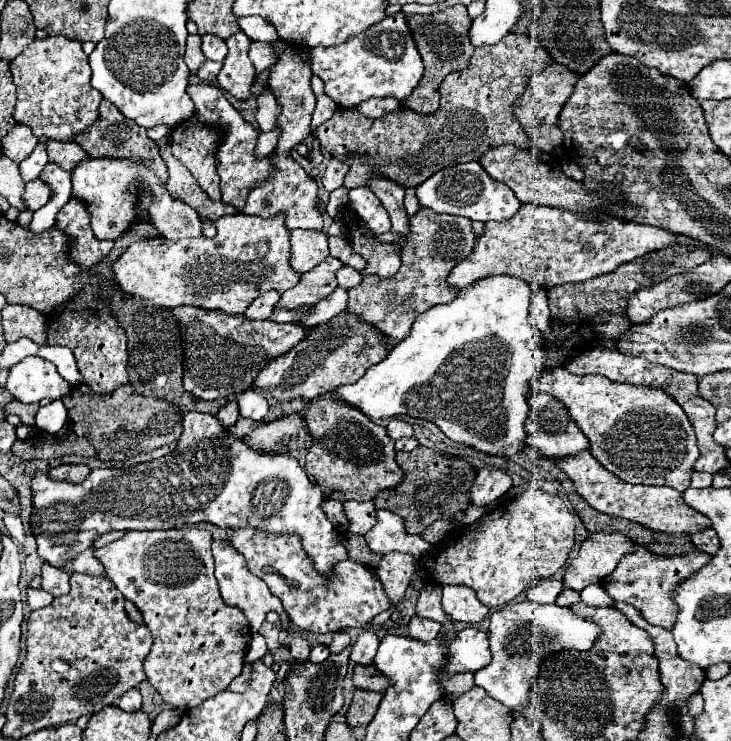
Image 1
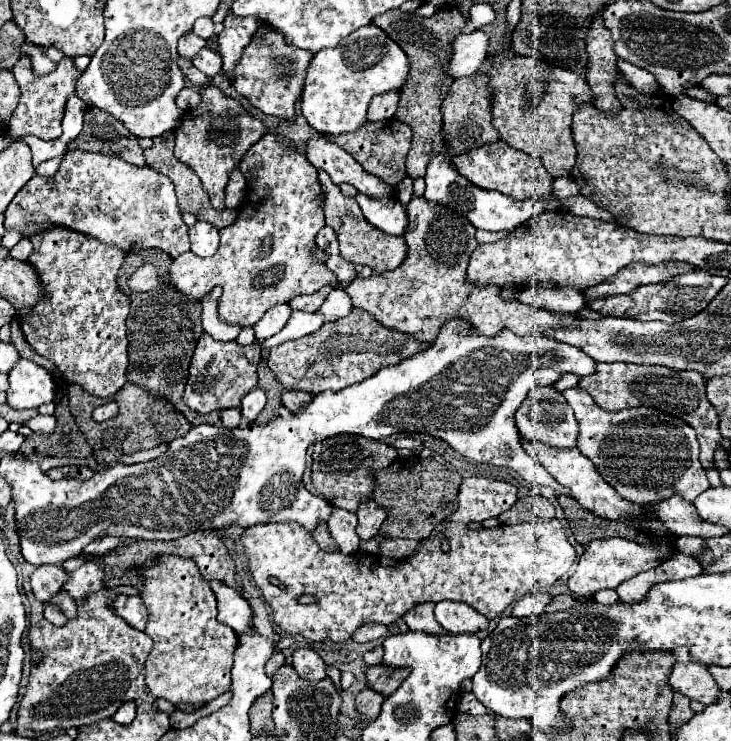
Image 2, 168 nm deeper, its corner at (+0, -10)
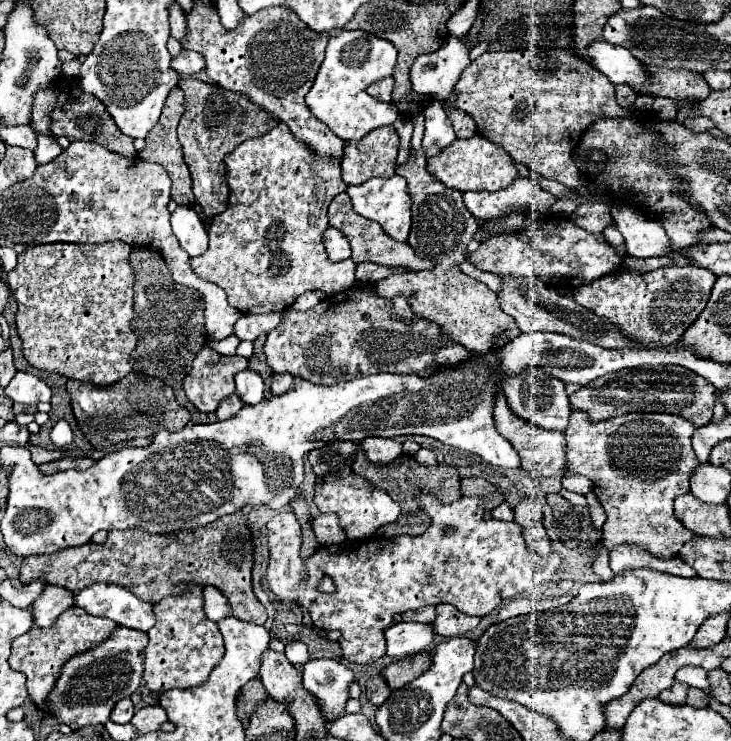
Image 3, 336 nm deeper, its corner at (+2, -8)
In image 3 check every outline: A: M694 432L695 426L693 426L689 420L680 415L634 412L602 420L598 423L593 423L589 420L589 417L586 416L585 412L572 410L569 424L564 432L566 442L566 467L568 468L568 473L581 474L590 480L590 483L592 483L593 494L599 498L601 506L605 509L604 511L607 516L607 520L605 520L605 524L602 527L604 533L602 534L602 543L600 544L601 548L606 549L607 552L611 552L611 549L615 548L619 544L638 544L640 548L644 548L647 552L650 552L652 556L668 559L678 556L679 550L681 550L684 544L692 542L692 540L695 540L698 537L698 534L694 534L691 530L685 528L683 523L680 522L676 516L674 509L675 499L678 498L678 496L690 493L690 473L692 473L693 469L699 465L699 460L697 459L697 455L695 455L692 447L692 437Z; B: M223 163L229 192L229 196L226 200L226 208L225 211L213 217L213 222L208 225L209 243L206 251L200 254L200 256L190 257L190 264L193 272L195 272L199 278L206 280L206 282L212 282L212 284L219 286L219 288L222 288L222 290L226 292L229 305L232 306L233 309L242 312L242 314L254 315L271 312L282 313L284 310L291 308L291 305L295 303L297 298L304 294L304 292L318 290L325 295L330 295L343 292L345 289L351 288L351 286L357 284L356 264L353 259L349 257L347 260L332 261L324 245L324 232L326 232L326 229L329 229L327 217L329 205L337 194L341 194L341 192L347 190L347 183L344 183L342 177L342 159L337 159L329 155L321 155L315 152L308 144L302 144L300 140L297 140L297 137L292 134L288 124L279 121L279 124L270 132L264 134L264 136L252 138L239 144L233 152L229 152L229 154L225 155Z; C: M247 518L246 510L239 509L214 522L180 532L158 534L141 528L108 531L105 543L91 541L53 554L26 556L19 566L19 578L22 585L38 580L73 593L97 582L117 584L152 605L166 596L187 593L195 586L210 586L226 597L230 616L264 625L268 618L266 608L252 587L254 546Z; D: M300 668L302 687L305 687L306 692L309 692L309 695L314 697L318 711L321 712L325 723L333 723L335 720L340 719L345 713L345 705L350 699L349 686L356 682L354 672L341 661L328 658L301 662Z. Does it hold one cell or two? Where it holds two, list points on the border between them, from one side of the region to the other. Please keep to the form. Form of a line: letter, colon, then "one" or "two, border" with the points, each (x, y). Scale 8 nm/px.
A: one
B: one
C: one
D: one

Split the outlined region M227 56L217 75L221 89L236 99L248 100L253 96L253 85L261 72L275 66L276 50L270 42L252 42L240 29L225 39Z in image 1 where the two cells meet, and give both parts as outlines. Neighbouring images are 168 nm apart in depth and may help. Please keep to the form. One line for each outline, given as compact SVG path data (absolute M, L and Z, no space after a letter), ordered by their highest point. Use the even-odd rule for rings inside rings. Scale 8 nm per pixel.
M240 29L225 39L227 56L217 75L221 89L236 99L248 100L253 96L253 85L257 82L254 63L249 59L249 46L253 43L247 33Z
M254 41L248 50L249 59L254 63L256 77L259 77L261 72L275 66L278 61L276 50L272 48L270 42Z

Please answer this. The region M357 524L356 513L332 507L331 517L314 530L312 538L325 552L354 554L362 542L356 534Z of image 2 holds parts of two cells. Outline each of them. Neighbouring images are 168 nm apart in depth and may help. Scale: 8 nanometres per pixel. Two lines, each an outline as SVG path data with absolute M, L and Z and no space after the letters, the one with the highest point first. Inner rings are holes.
M332 507L332 514L326 526L342 553L350 555L358 552L362 540L356 534L357 524L356 513Z
M322 523L322 525L318 526L318 529L314 530L312 538L314 538L318 546L322 550L325 550L325 552L333 553L339 551L339 545L337 545L337 542L329 534L326 523Z

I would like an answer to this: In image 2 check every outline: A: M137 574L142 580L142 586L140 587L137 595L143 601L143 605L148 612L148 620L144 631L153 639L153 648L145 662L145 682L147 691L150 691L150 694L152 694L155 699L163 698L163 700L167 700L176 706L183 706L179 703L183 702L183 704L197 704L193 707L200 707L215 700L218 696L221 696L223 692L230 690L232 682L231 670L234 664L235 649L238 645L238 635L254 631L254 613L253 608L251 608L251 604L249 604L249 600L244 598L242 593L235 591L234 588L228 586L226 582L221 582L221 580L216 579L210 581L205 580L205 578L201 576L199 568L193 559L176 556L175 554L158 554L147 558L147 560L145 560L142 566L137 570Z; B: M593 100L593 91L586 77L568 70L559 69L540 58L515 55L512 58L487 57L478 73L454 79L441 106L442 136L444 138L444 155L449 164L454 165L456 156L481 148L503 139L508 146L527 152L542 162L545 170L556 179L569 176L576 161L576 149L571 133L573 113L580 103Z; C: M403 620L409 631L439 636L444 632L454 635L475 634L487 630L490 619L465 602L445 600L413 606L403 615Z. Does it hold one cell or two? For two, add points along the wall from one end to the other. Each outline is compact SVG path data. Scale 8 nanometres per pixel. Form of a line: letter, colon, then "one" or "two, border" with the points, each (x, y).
A: two, border (209, 581), (209, 587), (216, 600), (216, 617), (228, 625), (237, 635)
B: two, border (478, 73), (484, 72), (489, 78), (492, 90), (491, 123), (498, 131), (501, 139)
C: two, border (436, 603), (433, 608), (434, 617), (445, 631)

